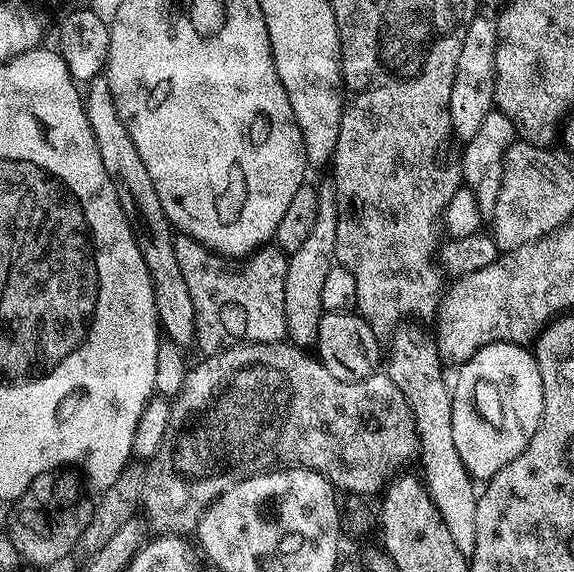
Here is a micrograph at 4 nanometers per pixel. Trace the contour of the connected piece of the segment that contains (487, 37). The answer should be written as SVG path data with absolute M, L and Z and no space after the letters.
M476 17L464 33L464 45L460 45L460 57L456 60L456 77L452 81L450 98L450 130L453 138L465 141L476 137L480 121L488 117L494 106L494 61L498 48L498 27L493 18Z

